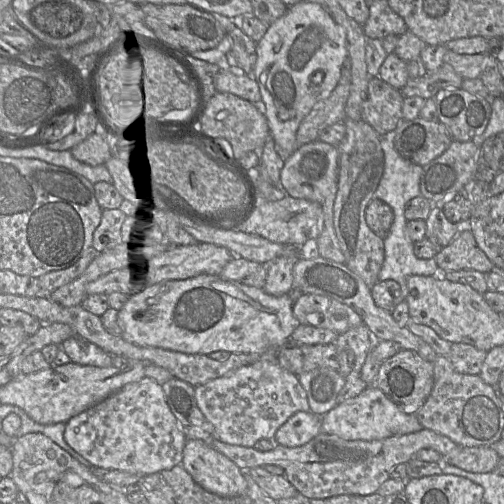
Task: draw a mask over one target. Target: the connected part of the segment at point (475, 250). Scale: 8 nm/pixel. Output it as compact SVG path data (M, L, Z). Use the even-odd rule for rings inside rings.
M460 229L453 240L435 256L440 273L476 270L487 274L494 264L479 248L471 229Z

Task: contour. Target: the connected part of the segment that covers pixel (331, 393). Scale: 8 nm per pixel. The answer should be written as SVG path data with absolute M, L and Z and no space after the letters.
M325 367L315 368L297 377L306 392L310 411L320 417L337 405L337 396L346 382L337 370Z

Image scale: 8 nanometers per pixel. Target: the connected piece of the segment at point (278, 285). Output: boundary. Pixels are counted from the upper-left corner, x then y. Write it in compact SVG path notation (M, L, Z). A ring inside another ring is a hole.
M283 255L267 265L264 291L272 296L289 294L293 289L293 267L299 260L298 255Z

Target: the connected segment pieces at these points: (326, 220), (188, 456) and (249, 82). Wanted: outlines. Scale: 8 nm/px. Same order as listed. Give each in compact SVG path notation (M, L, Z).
M318 140L298 147L285 161L280 183L286 193L298 199L318 203L322 208L323 223L316 241L320 257L345 264L345 257L334 229L334 202L338 190L338 149Z
M187 439L181 465L202 488L221 497L236 497L247 490L247 481L243 470L229 458L215 450L209 442Z
M222 70L215 78L217 92L233 94L254 105L262 101L259 86L252 75L240 71Z

